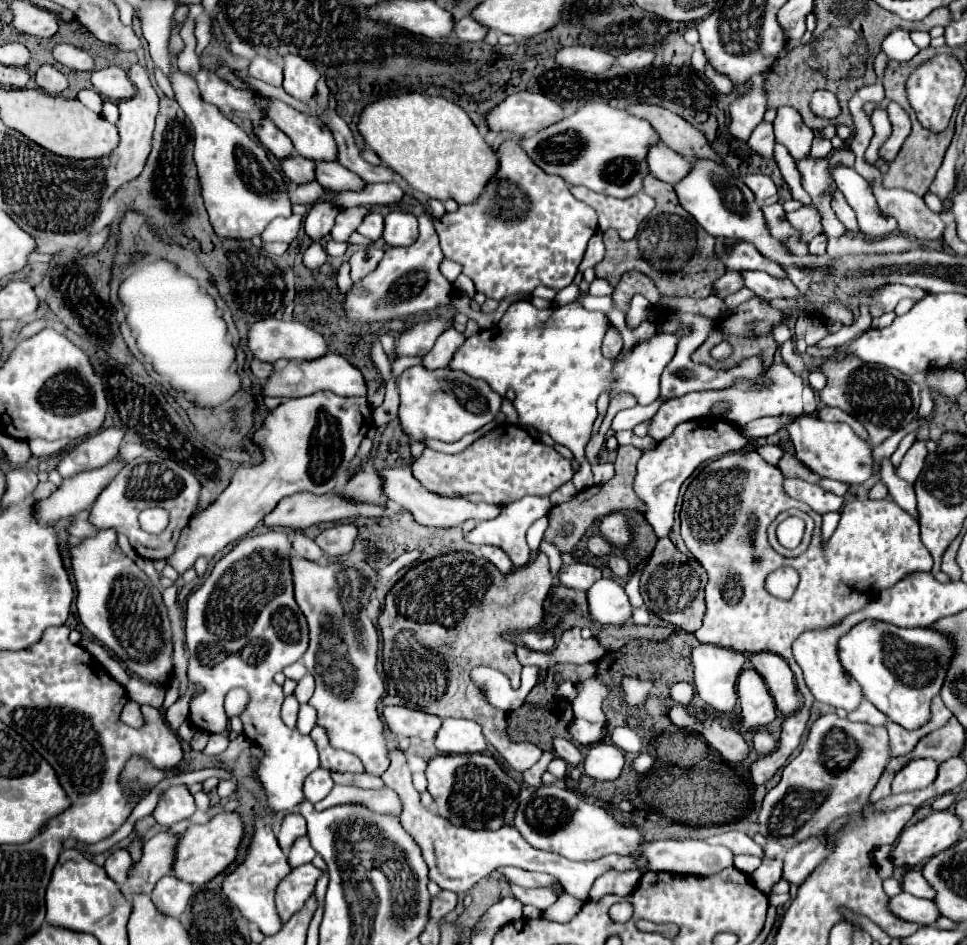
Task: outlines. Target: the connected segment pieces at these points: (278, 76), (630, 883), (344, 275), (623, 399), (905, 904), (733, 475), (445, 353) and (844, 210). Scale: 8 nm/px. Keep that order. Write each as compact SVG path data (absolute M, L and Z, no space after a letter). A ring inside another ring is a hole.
M256 57L250 67L248 67L248 73L254 77L254 79L260 79L268 85L274 85L274 87L282 87L282 67L266 57Z
M608 869L608 871L604 871L594 881L588 897L598 899L598 897L608 895L608 893L616 893L620 897L628 897L636 889L638 879L640 879L640 873L638 871L616 871L616 869Z
M343 263L338 271L338 278L337 278L337 291L338 294L345 296L352 285L352 280L350 277L350 265L349 263Z
M618 395L618 397L610 399L610 409L608 409L608 413L606 413L600 429L610 429L610 423L612 423L612 419L614 419L614 415L616 415L618 411L626 409L626 407L634 407L634 397L630 397L630 395Z
M898 893L896 897L890 897L888 909L892 909L896 917L902 917L904 921L912 921L918 925L932 925L934 919L940 915L930 899L920 899L910 893Z
M732 453L722 455L712 465L704 465L698 471L698 475L686 489L680 511L680 535L692 557L696 557L708 573L708 611L704 615L702 627L694 633L696 639L700 643L712 643L734 651L772 651L776 655L788 655L790 669L798 677L798 691L804 697L804 705L794 715L784 719L776 751L762 755L760 759L750 763L748 773L750 783L754 787L766 783L800 745L810 717L810 707L814 703L814 697L804 683L802 671L792 657L792 641L806 629L834 625L848 613L864 607L872 599L864 577L872 577L872 581L882 581L882 587L888 587L888 583L892 587L908 573L932 569L932 555L928 553L928 549L924 549L924 543L920 541L918 521L912 519L894 501L866 499L846 503L834 535L830 537L830 541L823 544L820 537L822 515L814 513L808 507L804 507L806 513L799 509L780 513L784 499L788 499L788 493L784 489L784 477L778 467L766 463L758 453ZM789 516L800 517L806 521L804 539L796 549L784 549L776 539L776 527ZM782 565L790 565L800 573L798 589L788 601L770 595L764 587L766 577Z
M450 327L440 335L440 339L432 347L432 351L422 359L420 365L432 371L436 369L436 363L448 363L448 359L452 359L454 351L464 343L464 339L466 339L464 333L458 333L454 327Z
M836 191L836 193L834 193L834 197L832 197L832 209L834 209L834 213L836 213L838 221L842 221L842 223L844 223L846 231L858 231L856 215L854 215L852 207L846 203L846 199L844 199L844 195L842 195L840 191Z

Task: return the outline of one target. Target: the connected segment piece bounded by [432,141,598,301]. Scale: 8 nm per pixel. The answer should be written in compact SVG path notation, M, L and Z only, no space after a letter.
M504 141L496 149L496 155L498 171L490 177L480 197L474 203L458 205L454 213L444 213L442 217L432 219L434 229L440 235L444 257L460 263L464 267L462 273L474 281L476 289L498 301L518 291L532 293L538 285L554 289L570 285L586 251L588 239L598 231L596 211L578 201L560 177L548 175L538 165L532 165L532 159L518 143Z

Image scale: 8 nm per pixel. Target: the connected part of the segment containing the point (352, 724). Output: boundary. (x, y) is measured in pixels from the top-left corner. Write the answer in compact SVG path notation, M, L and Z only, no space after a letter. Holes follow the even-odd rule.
M290 557L290 569L294 599L310 627L310 647L302 661L316 681L310 705L318 711L318 725L326 727L332 747L354 753L370 775L382 775L388 767L388 741L376 703L384 695L384 681L376 671L378 633L366 615L370 585L376 571L368 569L366 561L362 561L358 575L352 577L350 569L338 561L324 565L318 561L304 561L302 557ZM354 597L356 603L350 607L348 601Z

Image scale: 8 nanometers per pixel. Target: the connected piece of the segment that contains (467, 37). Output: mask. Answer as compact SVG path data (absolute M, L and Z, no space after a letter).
M464 17L464 19L460 19L460 21L454 23L454 35L456 35L460 41L476 43L476 41L482 41L482 39L484 39L486 29L484 29L482 25L478 25L474 19Z

